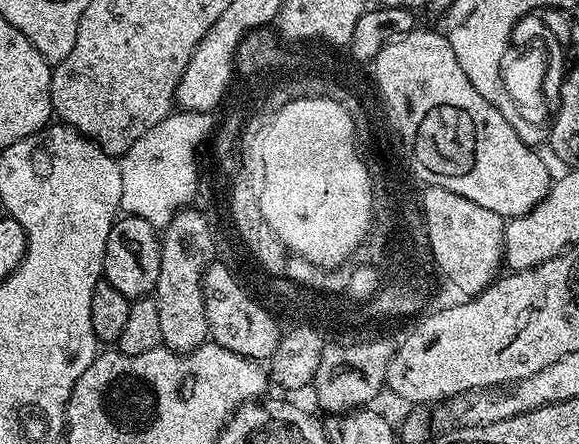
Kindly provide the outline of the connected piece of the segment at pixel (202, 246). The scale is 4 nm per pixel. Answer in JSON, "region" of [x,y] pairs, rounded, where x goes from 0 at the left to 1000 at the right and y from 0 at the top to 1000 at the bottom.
{"region":[[[323,466],[285,509],[276,541],[276,628],[269,628],[263,667],[276,700],[280,777],[304,795],[328,795],[356,775],[363,755],[352,635],[356,608],[373,579],[370,518],[347,468]]]}

